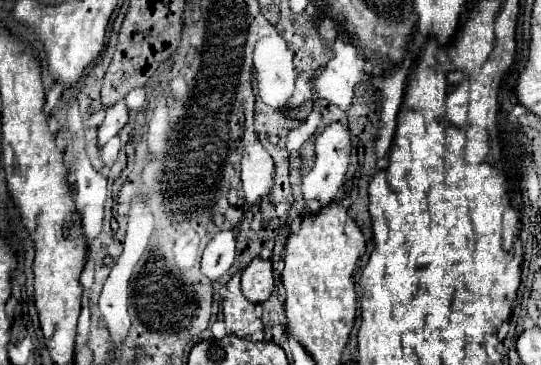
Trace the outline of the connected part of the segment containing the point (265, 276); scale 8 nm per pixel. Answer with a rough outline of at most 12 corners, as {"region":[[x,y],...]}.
{"region":[[256,257],[242,273],[242,293],[262,303],[274,289],[272,261]]}

